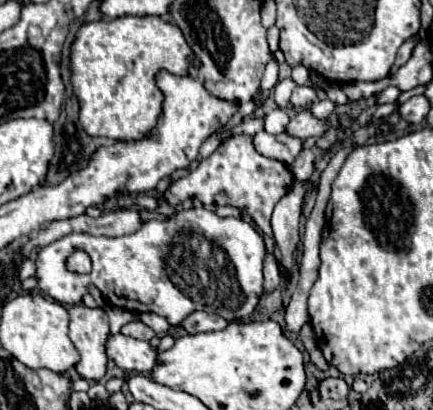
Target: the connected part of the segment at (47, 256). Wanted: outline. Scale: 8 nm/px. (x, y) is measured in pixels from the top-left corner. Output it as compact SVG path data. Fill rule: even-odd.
M199 207L181 211L167 221L145 221L139 231L123 237L67 235L39 251L35 277L39 281L37 289L63 305L81 303L89 283L93 283L109 305L139 313L151 311L175 327L197 309L221 315L227 321L251 315L263 295L265 255L263 237L253 225L241 217L217 217L213 211ZM75 249L91 257L91 273L81 275L67 269L67 257ZM181 261L185 261L185 271L181 271ZM183 273L185 277L171 277ZM171 279L185 279L185 287L173 285Z

